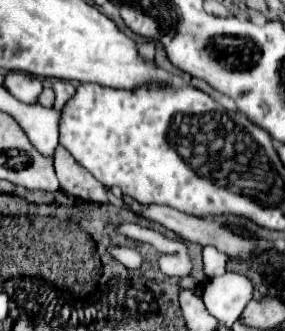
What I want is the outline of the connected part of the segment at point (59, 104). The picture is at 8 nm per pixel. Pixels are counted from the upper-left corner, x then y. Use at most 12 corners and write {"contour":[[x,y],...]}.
{"contour":[[68,81],[53,85],[55,109],[62,109],[74,95],[75,88]]}

